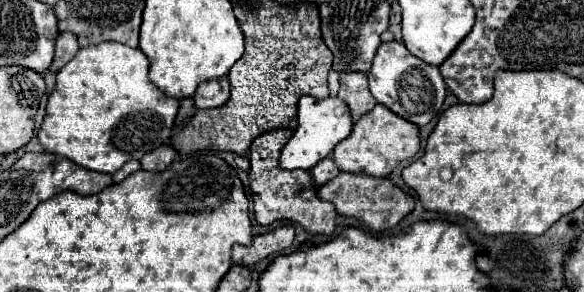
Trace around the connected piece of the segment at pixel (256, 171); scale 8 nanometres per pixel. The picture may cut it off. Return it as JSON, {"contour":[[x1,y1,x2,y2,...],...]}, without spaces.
{"contour":[[280,129,280,131,268,131,254,139,250,147,250,191,252,191,252,203,254,203,254,217,260,225,270,225,280,219,296,221,310,233,334,233,336,227,336,209,332,203,322,201,316,197,315,183,309,171,298,169,296,171,284,171,280,169,278,157,280,149,290,141,292,131]]}

